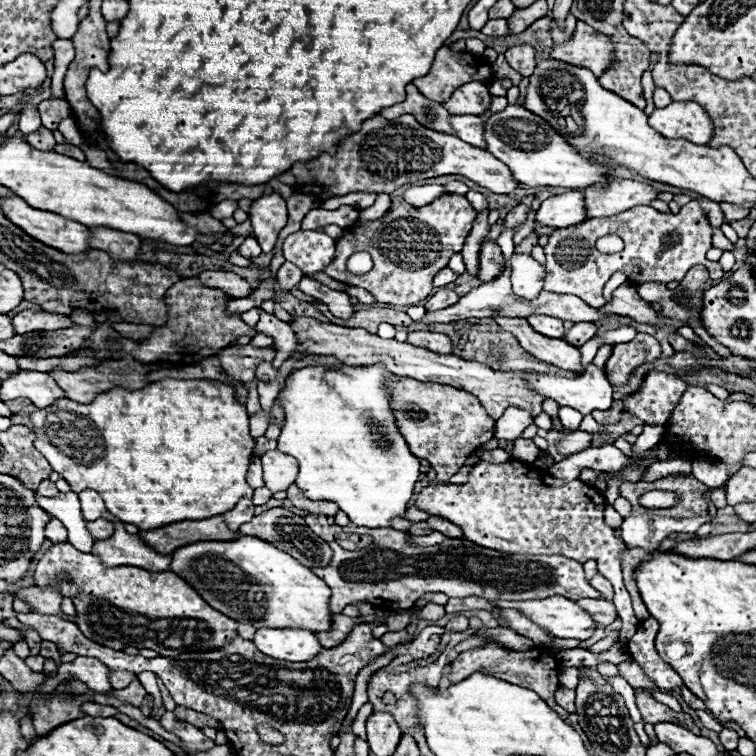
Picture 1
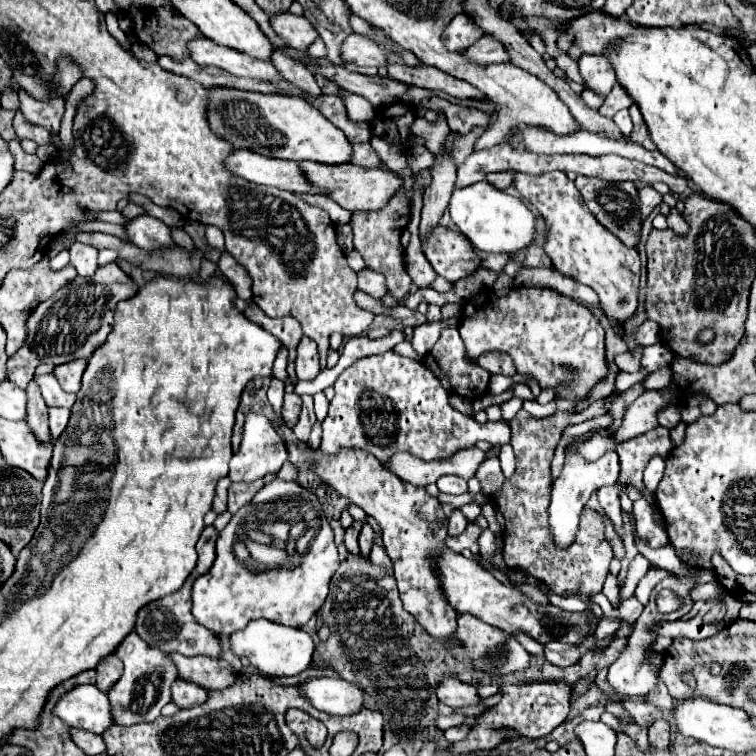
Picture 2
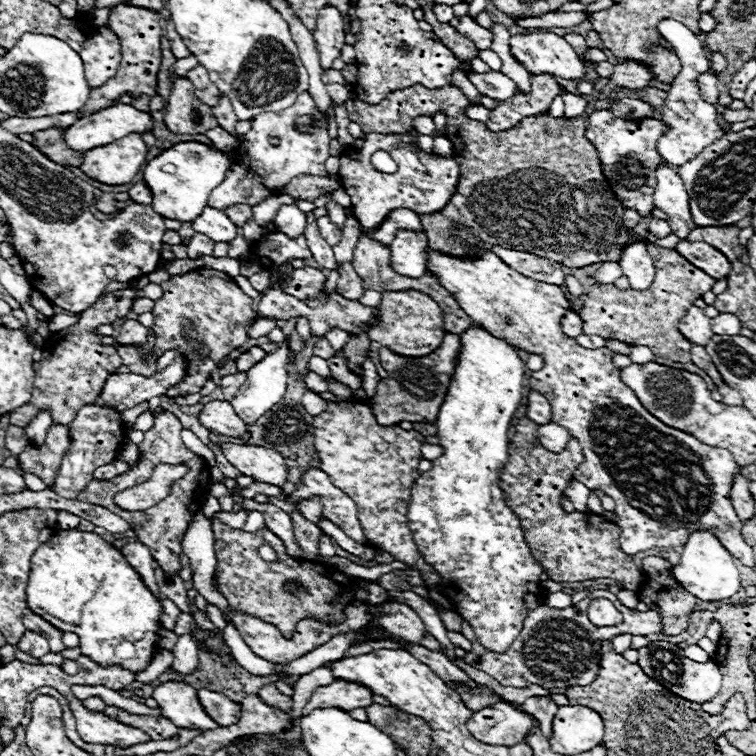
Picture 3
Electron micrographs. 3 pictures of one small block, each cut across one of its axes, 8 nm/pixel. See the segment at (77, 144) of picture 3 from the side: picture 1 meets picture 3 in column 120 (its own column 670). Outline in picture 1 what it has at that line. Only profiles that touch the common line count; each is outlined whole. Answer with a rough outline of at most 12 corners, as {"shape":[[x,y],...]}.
{"shape":[[672,102],[650,114],[666,138],[708,144],[714,124],[696,102]]}

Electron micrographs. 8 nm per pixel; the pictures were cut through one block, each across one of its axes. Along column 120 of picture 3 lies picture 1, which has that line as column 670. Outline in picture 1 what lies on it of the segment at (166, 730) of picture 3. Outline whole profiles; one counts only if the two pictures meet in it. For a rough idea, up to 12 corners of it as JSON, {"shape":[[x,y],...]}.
{"shape":[[636,690],[636,704],[646,724],[676,722],[700,734],[686,712],[674,712],[646,690]]}

